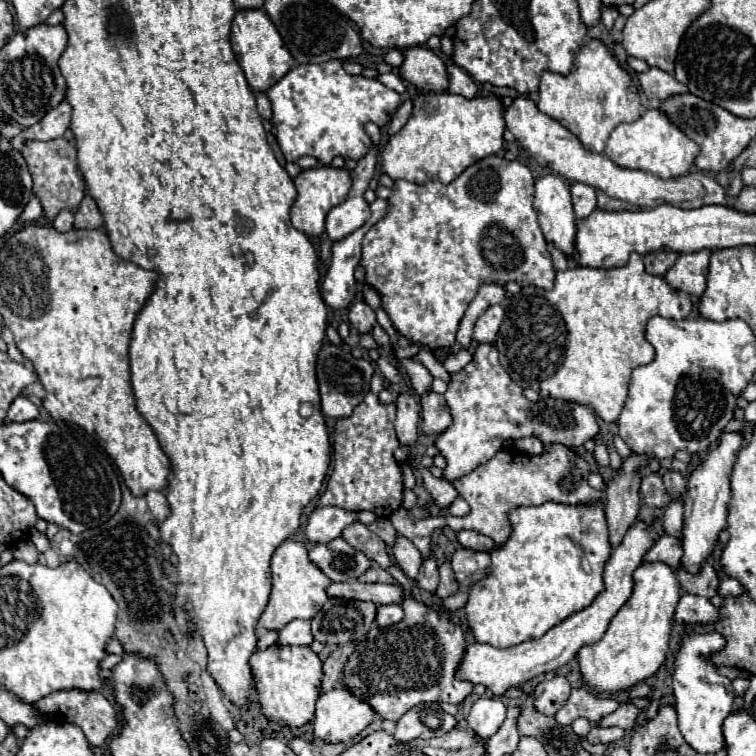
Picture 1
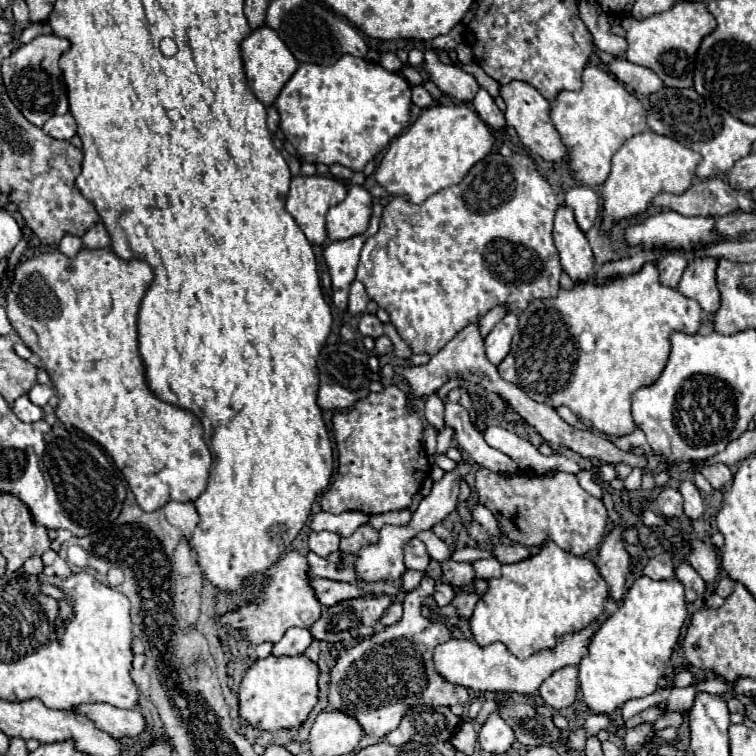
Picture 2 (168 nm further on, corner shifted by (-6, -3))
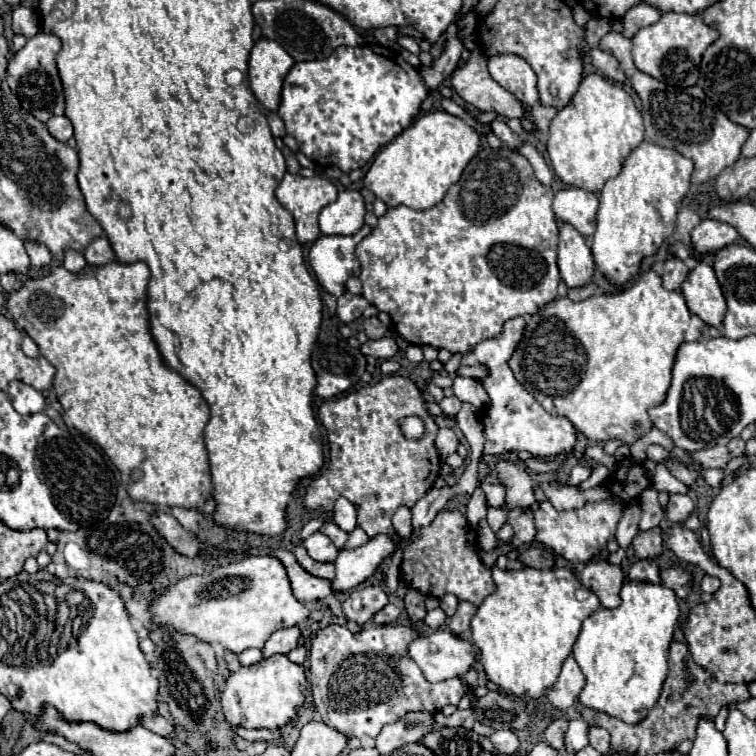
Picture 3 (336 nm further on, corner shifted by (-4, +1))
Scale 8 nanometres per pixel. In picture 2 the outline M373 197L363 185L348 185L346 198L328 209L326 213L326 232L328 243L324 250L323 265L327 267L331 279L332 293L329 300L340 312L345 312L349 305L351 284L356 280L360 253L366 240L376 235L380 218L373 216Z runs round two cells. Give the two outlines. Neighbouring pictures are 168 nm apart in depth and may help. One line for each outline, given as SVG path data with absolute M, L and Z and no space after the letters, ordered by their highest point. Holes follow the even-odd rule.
M348 185L346 198L330 207L326 213L328 242L341 241L364 233L373 216L372 199L363 185Z
M371 216L368 229L361 235L328 242L321 249L324 250L326 261L323 265L327 267L332 282L329 300L340 312L347 310L351 284L357 276L360 253L366 240L378 232L379 222L380 218Z

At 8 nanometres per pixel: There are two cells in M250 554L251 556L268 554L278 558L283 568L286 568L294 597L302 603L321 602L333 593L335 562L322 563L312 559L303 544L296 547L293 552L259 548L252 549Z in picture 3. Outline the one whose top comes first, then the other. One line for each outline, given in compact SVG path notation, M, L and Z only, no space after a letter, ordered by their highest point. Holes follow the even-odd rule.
M303 544L296 547L294 549L293 554L296 556L296 560L298 560L298 564L304 568L304 570L308 573L311 573L315 577L321 577L322 579L328 579L328 581L332 582L335 577L335 562L319 562L306 552L306 548Z
M259 548L252 549L250 554L251 556L268 554L278 558L283 564L283 568L286 568L294 597L302 603L310 603L311 601L321 602L333 593L332 582L328 581L328 579L315 577L311 573L306 572L298 564L298 560L296 560L293 552L282 549L268 550Z

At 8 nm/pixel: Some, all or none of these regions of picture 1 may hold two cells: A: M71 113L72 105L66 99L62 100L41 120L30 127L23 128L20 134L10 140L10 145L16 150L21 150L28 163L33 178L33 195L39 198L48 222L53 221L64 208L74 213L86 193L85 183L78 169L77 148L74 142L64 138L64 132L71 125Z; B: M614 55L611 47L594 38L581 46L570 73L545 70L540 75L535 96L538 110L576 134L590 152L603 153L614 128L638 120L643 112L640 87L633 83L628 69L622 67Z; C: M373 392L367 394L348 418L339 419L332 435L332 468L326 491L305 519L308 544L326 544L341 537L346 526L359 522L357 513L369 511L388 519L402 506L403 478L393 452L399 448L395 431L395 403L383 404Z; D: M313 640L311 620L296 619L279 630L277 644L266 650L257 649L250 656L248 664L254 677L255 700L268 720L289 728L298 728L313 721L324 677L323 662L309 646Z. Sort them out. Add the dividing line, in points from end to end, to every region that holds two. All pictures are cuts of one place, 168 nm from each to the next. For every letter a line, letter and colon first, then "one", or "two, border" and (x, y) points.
A: two, border (63, 137), (48, 140), (29, 140), (23, 144), (21, 149)
B: one
C: two, border (318, 505), (337, 505), (356, 513)
D: two, border (277, 643), (293, 645), (308, 645)

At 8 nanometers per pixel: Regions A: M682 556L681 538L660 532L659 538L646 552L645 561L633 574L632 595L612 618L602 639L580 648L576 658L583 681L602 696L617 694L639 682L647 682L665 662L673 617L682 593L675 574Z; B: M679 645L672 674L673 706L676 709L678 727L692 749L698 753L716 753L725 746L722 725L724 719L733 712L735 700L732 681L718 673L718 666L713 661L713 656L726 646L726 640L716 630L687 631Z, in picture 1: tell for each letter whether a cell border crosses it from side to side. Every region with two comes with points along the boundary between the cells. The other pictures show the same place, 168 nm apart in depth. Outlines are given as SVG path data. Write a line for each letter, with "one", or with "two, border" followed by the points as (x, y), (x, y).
A: two, border (645, 561), (660, 560), (675, 570)
B: one

